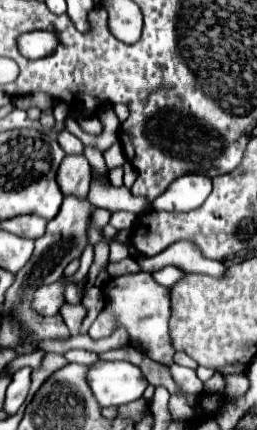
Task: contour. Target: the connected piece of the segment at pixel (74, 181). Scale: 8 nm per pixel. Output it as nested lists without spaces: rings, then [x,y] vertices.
[[[66,155],[60,163],[56,181],[64,195],[86,197],[92,181],[92,167],[84,155]]]

